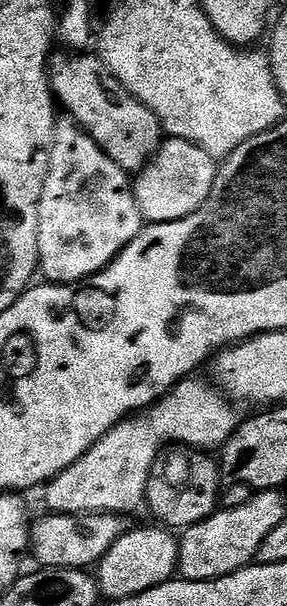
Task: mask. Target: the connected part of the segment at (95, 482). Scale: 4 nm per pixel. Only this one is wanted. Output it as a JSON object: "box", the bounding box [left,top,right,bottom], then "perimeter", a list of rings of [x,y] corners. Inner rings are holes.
{"box":[44,379,240,516],"perimeter":[[[198,379],[180,381],[149,410],[123,420],[107,436],[100,438],[84,458],[49,481],[44,488],[46,504],[50,507],[47,509],[67,516],[87,512],[131,514],[143,507],[146,479],[167,446],[185,446],[191,450],[221,449],[238,428],[240,415],[234,409],[237,407],[213,383],[205,384]]]}

